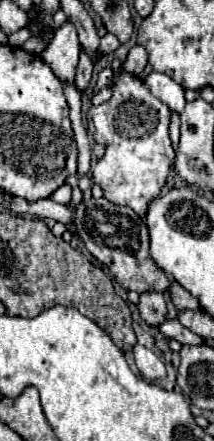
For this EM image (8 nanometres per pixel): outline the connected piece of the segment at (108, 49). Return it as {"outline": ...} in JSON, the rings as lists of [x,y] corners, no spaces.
{"outline":[[[106,33],[106,35],[100,39],[100,51],[102,51],[104,55],[112,55],[118,47],[120,47],[120,41],[118,41],[118,37],[112,35],[112,33]]]}

